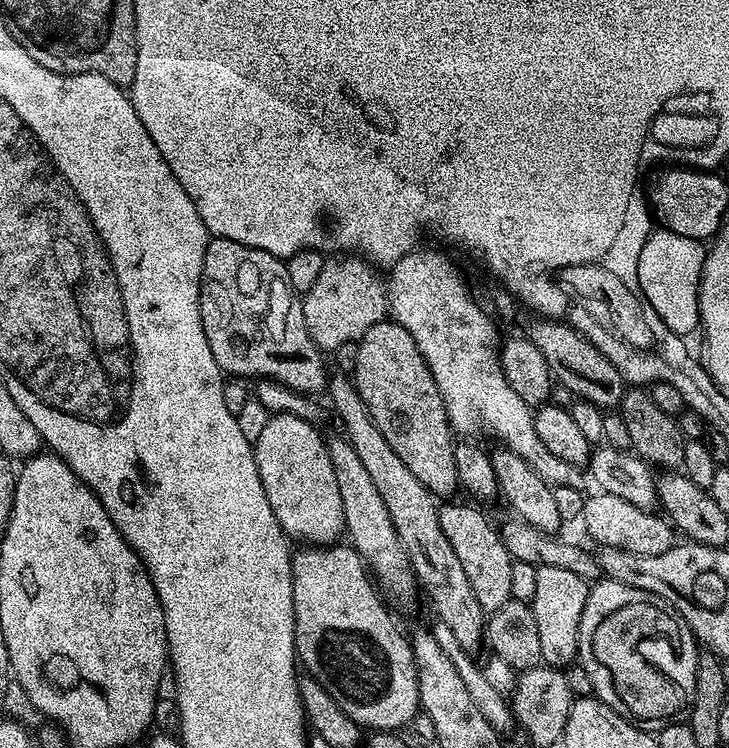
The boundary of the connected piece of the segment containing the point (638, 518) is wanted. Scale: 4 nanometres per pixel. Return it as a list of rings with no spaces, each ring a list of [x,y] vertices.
[[[609,492],[595,495],[589,495],[585,499],[582,525],[584,524],[585,530],[588,531],[589,538],[600,543],[601,549],[616,548],[620,552],[630,554],[657,556],[672,548],[674,528],[663,515],[652,510],[630,506],[630,502],[625,502],[623,498],[618,498]]]

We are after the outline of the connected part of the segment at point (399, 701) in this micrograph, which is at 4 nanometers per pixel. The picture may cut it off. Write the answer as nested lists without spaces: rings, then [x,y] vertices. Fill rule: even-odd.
[[[344,542],[301,549],[301,552],[292,552],[292,589],[296,655],[303,671],[321,684],[330,698],[334,698],[340,709],[361,729],[391,732],[400,730],[403,724],[404,727],[411,725],[417,712],[421,711],[420,683],[412,645],[409,637],[400,633],[395,618],[388,613],[389,605],[370,579],[363,558]]]

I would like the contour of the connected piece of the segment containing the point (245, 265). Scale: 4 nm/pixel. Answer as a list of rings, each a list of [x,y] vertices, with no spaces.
[[[219,238],[209,239],[208,249],[204,255],[204,265],[200,275],[200,317],[202,318],[202,330],[206,334],[206,342],[210,342],[210,350],[214,354],[214,362],[218,362],[221,372],[232,378],[248,378],[244,376],[254,376],[253,378],[263,378],[265,380],[274,380],[282,386],[289,388],[292,392],[299,392],[303,396],[315,397],[323,393],[328,387],[330,379],[329,372],[324,370],[324,360],[320,349],[316,347],[315,342],[311,340],[307,332],[306,321],[303,317],[303,306],[301,297],[293,292],[288,281],[288,266],[281,257],[266,254],[266,250],[258,250],[250,246],[242,246],[242,242],[233,240],[221,240]]]

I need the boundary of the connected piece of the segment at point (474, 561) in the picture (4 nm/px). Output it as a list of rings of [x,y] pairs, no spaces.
[[[448,504],[440,508],[442,534],[450,538],[450,546],[454,546],[458,562],[462,562],[462,570],[466,570],[466,578],[470,582],[470,590],[474,590],[478,606],[491,614],[502,606],[502,602],[512,599],[510,570],[513,558],[503,545],[497,525],[492,525],[478,509],[471,508],[476,506],[468,504]]]

